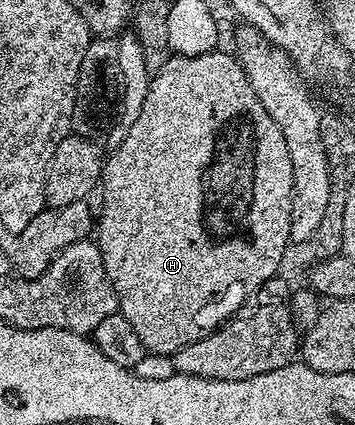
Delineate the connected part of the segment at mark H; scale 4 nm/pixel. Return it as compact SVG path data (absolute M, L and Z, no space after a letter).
M214 51L207 54L195 55L194 57L170 56L168 63L162 73L156 74L149 82L149 90L147 91L147 103L143 103L143 111L139 111L139 119L135 119L135 124L131 126L131 131L127 131L127 139L123 139L123 143L115 150L112 150L104 158L101 167L101 179L99 185L99 197L101 193L101 213L99 209L99 224L95 229L95 240L99 251L103 255L103 267L107 267L107 279L111 279L113 290L117 296L117 308L127 319L127 323L131 323L131 327L139 334L139 339L143 339L146 350L151 353L168 353L170 355L178 353L183 347L187 347L187 343L195 343L199 339L203 339L207 335L211 335L219 326L225 324L234 315L242 312L241 304L252 295L256 289L261 289L273 276L277 273L277 268L281 265L281 260L285 257L285 248L291 245L289 232L291 231L291 207L293 206L293 176L291 175L291 155L287 155L287 143L283 139L283 131L279 131L279 127L275 127L271 115L267 115L267 107L263 107L263 103L259 103L259 95L255 95L255 91L249 82L249 76L246 75L241 62L237 60L232 52L221 53Z

